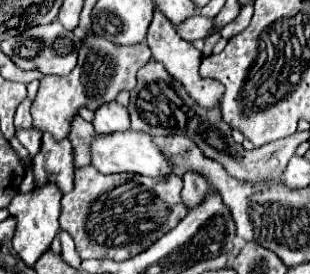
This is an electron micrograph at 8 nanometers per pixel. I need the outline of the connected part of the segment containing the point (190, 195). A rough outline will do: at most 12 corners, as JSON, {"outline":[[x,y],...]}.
{"outline":[[196,171],[184,173],[184,203],[192,209],[204,193],[208,181]]}

